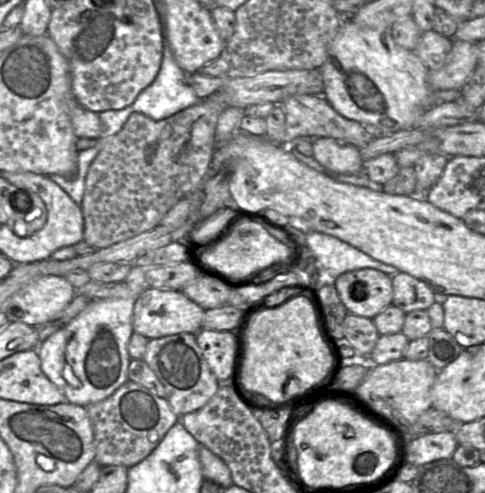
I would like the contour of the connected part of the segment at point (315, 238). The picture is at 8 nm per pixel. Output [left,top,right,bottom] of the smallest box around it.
[305,231,399,278]

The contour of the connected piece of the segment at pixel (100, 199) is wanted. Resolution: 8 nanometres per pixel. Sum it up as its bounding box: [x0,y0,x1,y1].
[76,91,229,249]

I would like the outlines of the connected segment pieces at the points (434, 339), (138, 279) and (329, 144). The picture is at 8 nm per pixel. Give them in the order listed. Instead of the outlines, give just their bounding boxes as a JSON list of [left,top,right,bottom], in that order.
[[427,328,462,371],[37,264,148,406],[312,137,364,174]]

